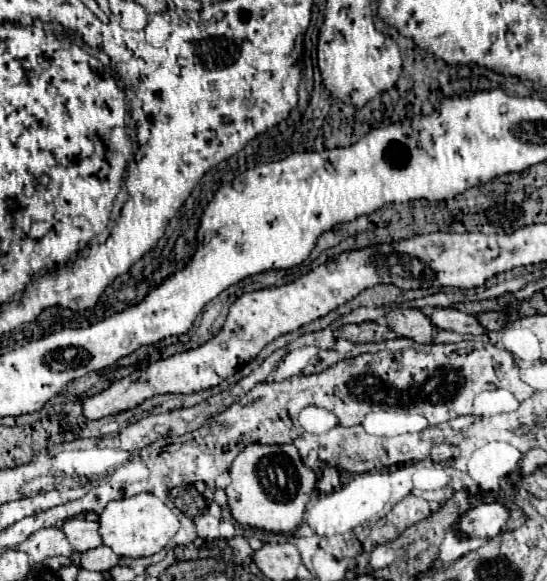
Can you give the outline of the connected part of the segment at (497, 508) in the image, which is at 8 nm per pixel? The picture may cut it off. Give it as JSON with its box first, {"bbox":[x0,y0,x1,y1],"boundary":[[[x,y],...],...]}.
{"bbox":[459,501,509,539],"boundary":[[[501,501],[479,503],[461,517],[459,531],[463,531],[469,539],[495,537],[503,531],[509,515],[509,507],[505,507]]]}

